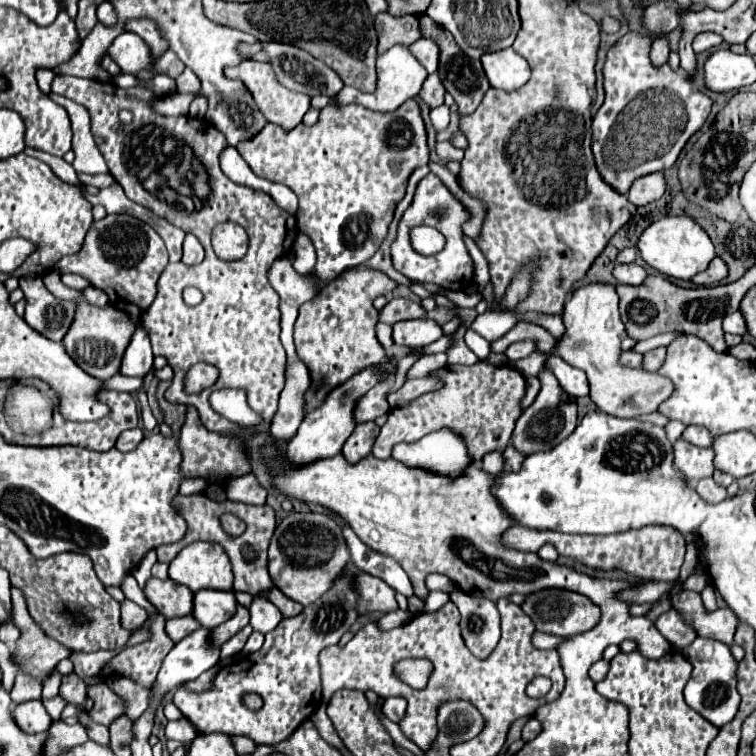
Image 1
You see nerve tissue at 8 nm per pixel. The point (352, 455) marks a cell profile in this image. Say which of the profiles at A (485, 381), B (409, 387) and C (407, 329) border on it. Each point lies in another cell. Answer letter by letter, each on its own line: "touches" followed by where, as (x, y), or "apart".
A: touches (374, 440)
B: apart
C: apart

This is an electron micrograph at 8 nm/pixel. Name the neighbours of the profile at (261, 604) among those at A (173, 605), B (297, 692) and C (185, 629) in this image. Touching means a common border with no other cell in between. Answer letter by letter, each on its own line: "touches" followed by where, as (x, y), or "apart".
A: apart
B: touches (276, 626)
C: apart

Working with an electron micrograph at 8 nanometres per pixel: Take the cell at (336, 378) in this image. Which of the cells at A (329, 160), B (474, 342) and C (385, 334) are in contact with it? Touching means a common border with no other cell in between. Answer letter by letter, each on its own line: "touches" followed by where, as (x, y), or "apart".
A: touches (340, 274)
B: apart
C: touches (379, 341)

